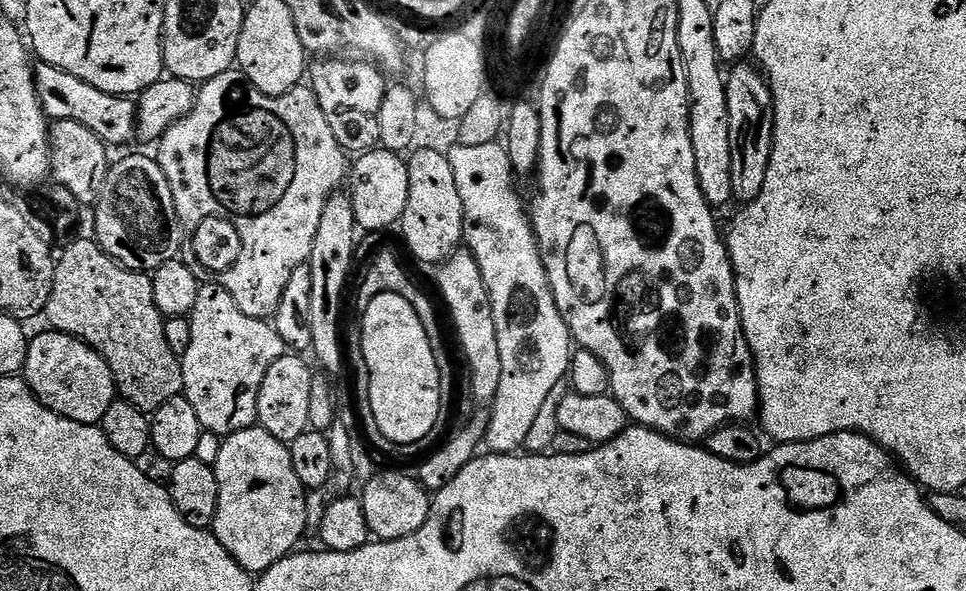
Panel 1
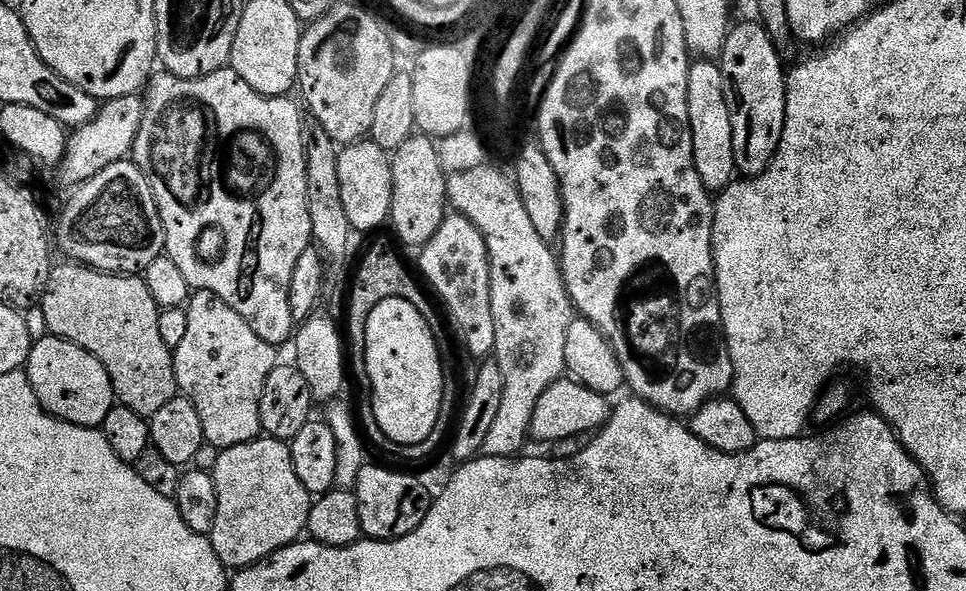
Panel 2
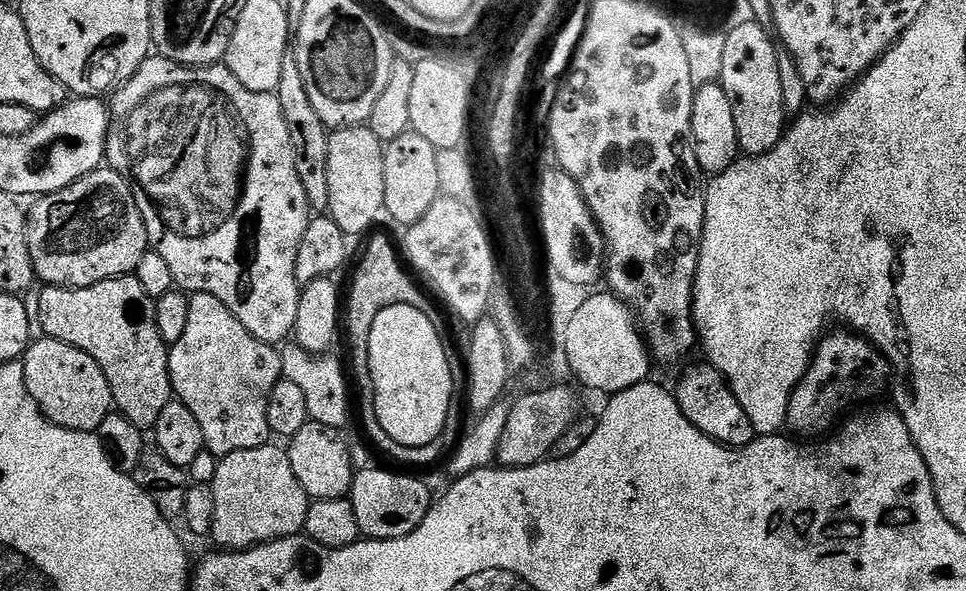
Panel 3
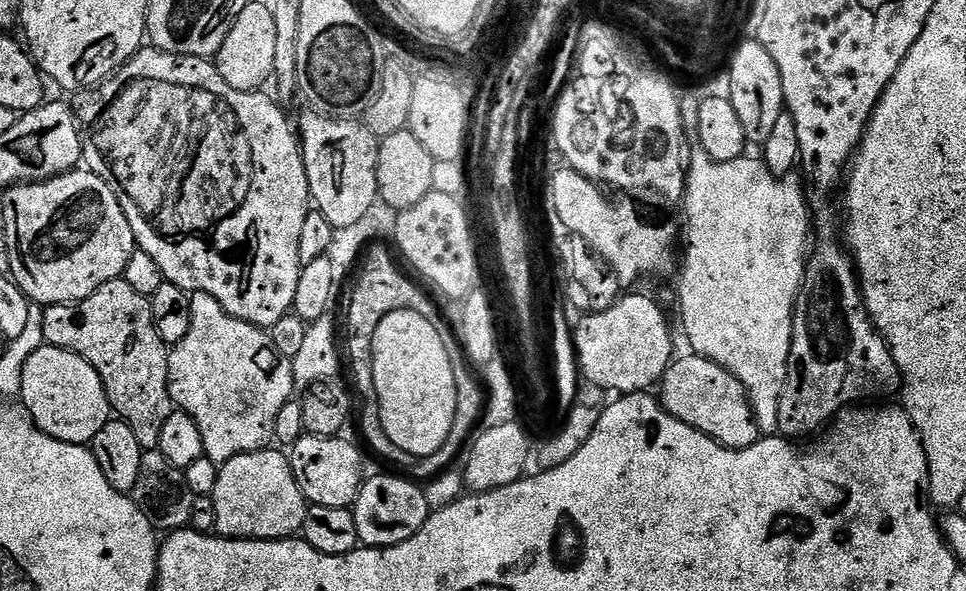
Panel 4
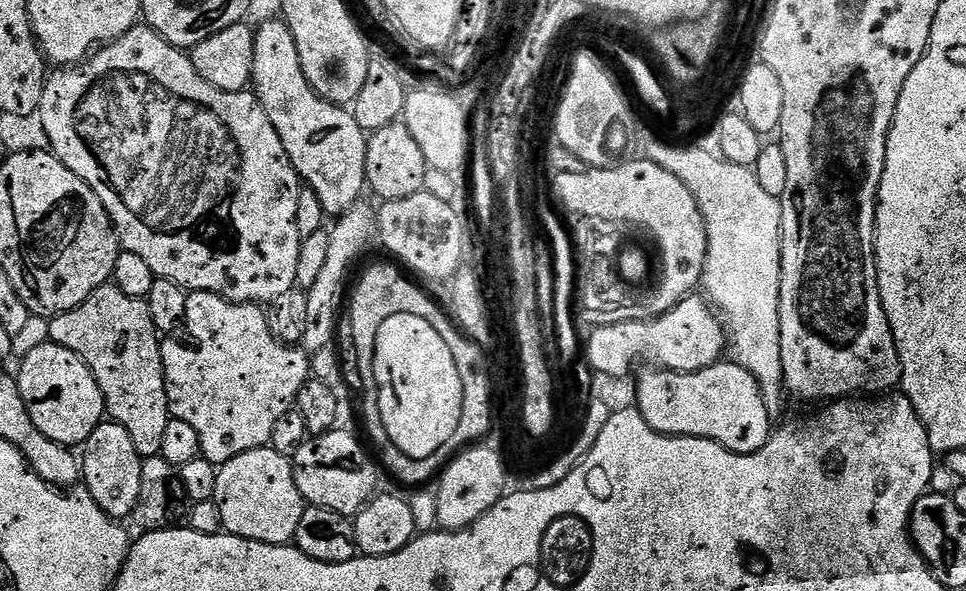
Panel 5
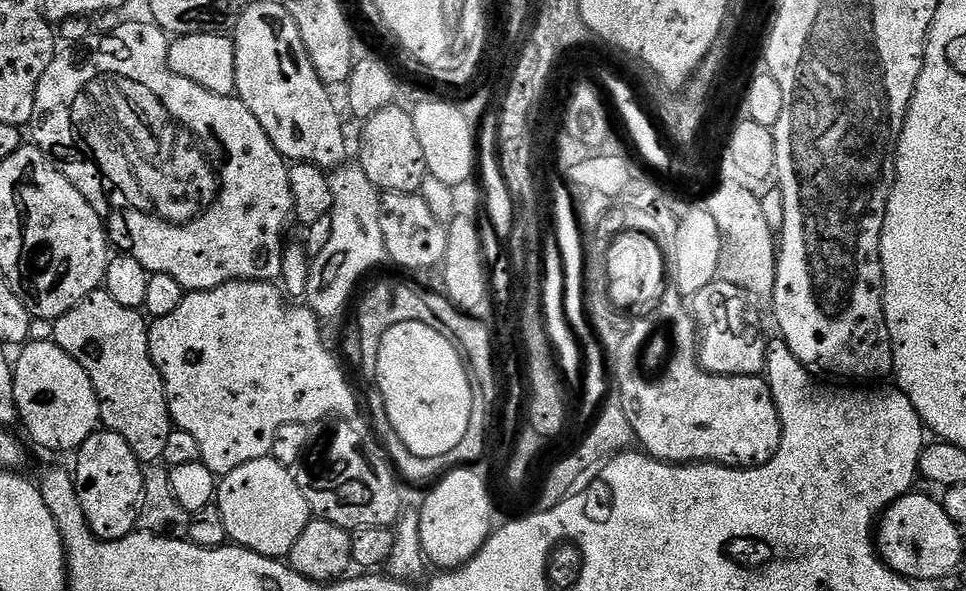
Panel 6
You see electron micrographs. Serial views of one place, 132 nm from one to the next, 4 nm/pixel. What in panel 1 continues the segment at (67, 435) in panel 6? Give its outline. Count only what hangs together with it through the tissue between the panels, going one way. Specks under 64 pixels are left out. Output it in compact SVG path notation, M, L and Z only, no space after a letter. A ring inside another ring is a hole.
M47 331L29 339L22 379L40 399L42 406L54 410L54 414L70 418L70 422L99 425L106 410L110 410L118 398L110 366L106 366L100 355L83 340L65 332Z

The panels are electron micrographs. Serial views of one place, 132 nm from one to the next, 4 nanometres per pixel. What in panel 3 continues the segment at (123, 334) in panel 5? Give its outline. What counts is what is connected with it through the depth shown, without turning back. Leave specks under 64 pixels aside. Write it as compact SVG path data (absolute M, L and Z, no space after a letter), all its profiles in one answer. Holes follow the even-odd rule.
M131 275L119 276L85 288L44 286L41 289L38 292L39 331L41 328L44 331L41 333L49 340L66 342L66 346L74 346L90 354L90 358L94 358L94 362L102 366L102 374L106 374L106 382L110 382L115 411L130 422L134 422L134 426L142 430L155 429L158 414L166 410L166 406L174 398L174 393L172 379L168 373L170 348L164 343L162 334L158 334L156 302L149 298L146 290L142 290L142 282L138 282L135 275Z

